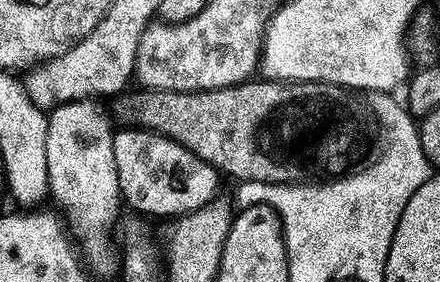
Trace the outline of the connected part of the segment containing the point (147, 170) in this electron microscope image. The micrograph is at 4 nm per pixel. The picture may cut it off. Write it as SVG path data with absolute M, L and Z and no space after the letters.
M143 129L117 130L113 137L114 158L118 171L118 185L125 204L133 207L135 214L140 217L148 215L168 215L164 217L179 217L189 215L191 211L202 209L206 204L217 198L222 182L221 176L206 161L199 159L190 149L178 145L178 141L167 139L153 131Z

